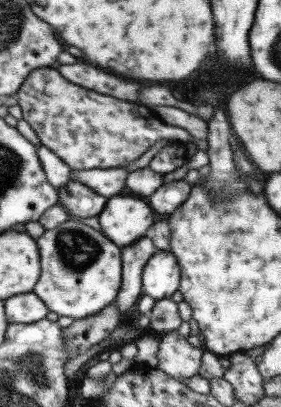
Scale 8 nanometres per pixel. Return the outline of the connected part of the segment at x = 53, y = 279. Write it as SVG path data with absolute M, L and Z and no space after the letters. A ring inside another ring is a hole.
M69 218L57 227L44 231L35 241L40 252L40 275L31 291L44 303L48 312L53 312L58 317L70 317L78 322L102 311L102 308L108 307L116 298L121 280L120 250L110 240L106 240L102 232Z

